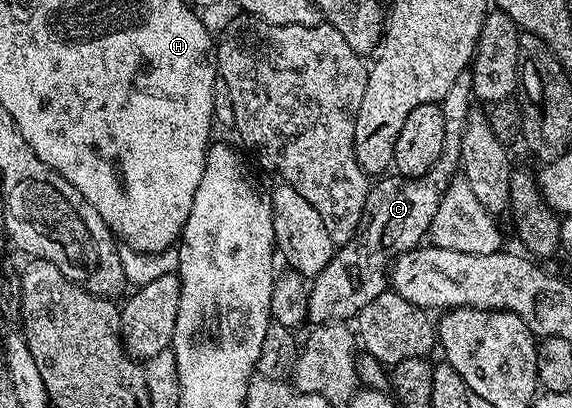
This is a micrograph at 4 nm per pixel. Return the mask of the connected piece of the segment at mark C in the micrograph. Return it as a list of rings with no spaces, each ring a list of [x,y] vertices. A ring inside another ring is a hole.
[[[470,70],[463,71],[461,77],[453,81],[439,108],[445,117],[445,145],[439,162],[426,175],[419,175],[416,179],[391,173],[372,186],[361,217],[362,230],[355,236],[353,246],[332,255],[329,265],[325,265],[325,269],[314,276],[312,283],[315,284],[310,284],[307,292],[308,324],[354,320],[365,309],[365,305],[373,301],[373,297],[388,290],[389,261],[404,255],[406,251],[415,250],[424,242],[439,203],[443,200],[443,192],[456,174],[461,149],[465,145],[463,134],[467,132],[467,119],[473,110]]]

